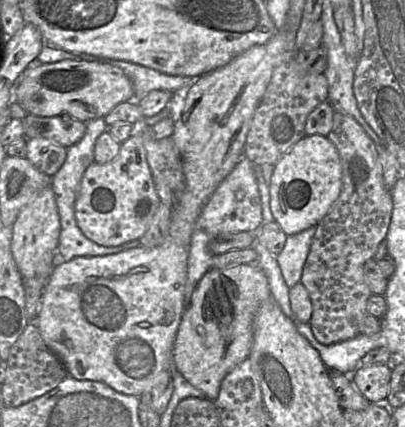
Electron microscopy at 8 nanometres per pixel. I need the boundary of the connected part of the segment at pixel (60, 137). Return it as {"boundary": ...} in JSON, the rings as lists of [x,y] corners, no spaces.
{"boundary":[[[27,114],[23,126],[25,138],[45,138],[66,148],[80,141],[86,132],[86,123],[70,115],[41,117]]]}

